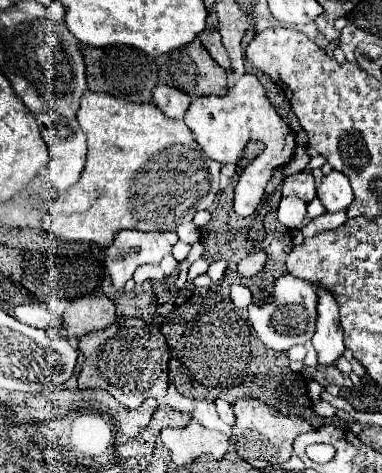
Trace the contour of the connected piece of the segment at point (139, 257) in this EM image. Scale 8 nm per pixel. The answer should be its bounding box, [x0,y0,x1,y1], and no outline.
[104,231,176,285]

